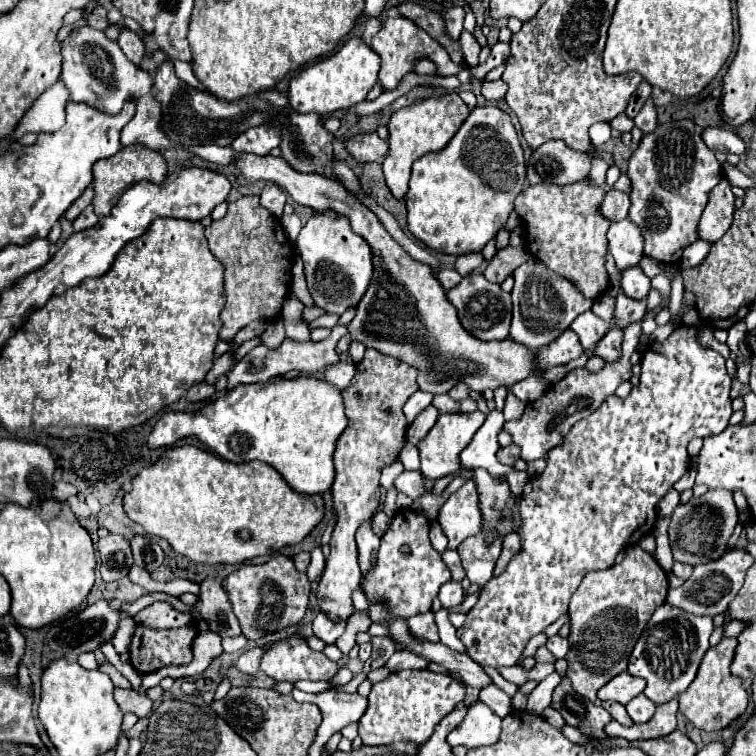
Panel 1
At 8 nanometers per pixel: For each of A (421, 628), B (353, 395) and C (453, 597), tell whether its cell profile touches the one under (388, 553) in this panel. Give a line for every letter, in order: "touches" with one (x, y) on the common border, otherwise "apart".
A: touches (417, 614)
B: touches (360, 581)
C: touches (442, 584)

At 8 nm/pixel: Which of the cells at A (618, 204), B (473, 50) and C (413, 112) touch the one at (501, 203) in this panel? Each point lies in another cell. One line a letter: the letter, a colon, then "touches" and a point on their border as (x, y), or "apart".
A: apart
B: apart
C: touches (433, 151)

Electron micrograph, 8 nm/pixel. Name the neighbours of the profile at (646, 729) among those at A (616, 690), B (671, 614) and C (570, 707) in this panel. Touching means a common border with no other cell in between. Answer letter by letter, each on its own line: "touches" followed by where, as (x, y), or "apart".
A: apart
B: touches (666, 701)
C: touches (604, 727)

